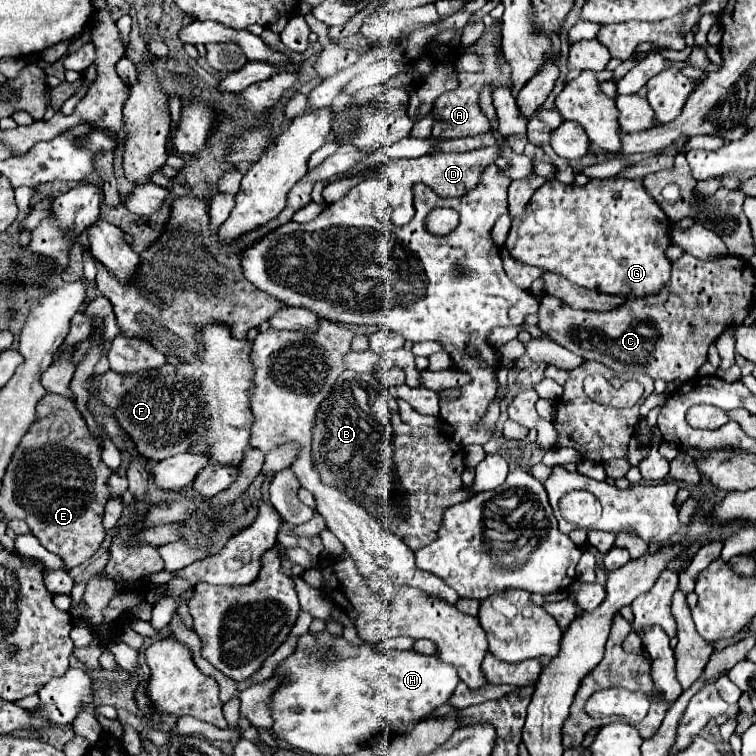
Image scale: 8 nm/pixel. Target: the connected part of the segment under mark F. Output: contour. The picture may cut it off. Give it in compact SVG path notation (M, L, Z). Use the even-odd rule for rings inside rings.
M222 324L208 326L202 332L202 344L202 360L180 362L180 366L166 364L154 372L142 372L138 376L116 376L116 372L110 370L98 378L100 398L110 410L114 410L118 422L136 444L136 450L148 460L164 460L186 450L208 452L210 462L218 464L238 464L244 458L244 450L250 440L248 388L252 386L252 370L248 354L252 344L232 338L228 328Z

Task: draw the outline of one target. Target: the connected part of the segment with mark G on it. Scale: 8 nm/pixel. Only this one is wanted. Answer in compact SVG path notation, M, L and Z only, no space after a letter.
M618 176L604 180L592 178L584 186L548 180L542 188L538 188L538 192L534 192L526 216L512 222L506 248L524 264L558 272L566 280L590 290L632 300L658 294L670 280L672 262L666 256L666 248L670 246L670 226L664 224L668 224L668 216L638 180Z

